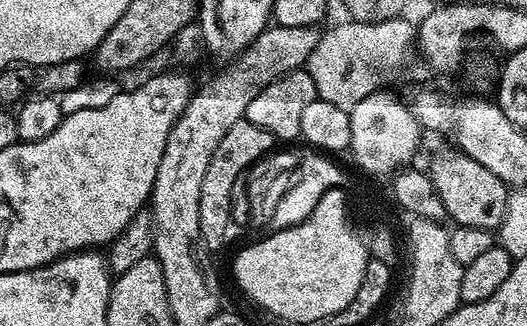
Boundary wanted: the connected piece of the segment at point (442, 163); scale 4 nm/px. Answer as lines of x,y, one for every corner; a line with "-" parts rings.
460,150
441,152
427,165
431,182
435,182
435,190
439,190
439,198
443,198
445,215
454,225
479,226
490,230
500,229
503,214
507,214
507,198
510,188
491,170
486,170
475,162
475,158
465,155

